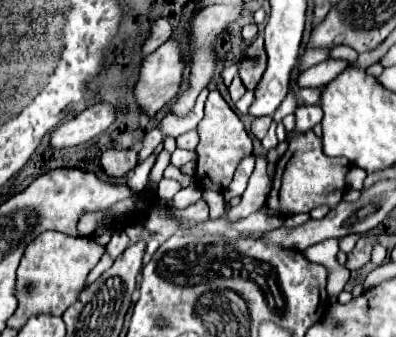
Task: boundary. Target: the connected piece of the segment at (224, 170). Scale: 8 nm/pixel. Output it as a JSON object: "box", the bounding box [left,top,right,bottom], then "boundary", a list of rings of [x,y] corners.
{"box":[194,90,252,190],"boundary":[[[212,90],[212,92],[208,94],[208,100],[206,100],[206,114],[204,114],[204,118],[202,118],[200,124],[198,124],[198,134],[200,140],[196,147],[198,160],[194,176],[195,183],[200,184],[202,190],[206,188],[226,190],[228,184],[232,182],[232,176],[234,176],[234,170],[236,170],[240,158],[246,156],[246,154],[252,154],[252,138],[248,136],[248,132],[246,132],[242,120],[240,120],[240,118],[236,116],[236,112],[226,104],[226,100],[220,96],[218,90]]]}

